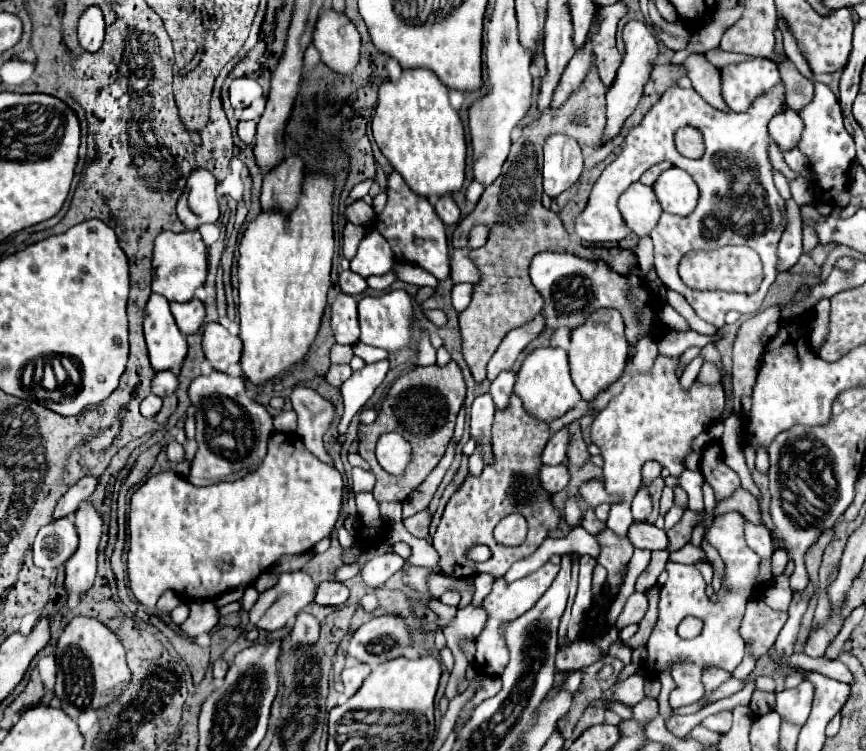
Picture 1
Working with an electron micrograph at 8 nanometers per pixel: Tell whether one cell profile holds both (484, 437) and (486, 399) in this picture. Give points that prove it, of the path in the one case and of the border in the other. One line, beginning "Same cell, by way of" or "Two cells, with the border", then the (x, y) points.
Same cell, by way of (485, 418)

